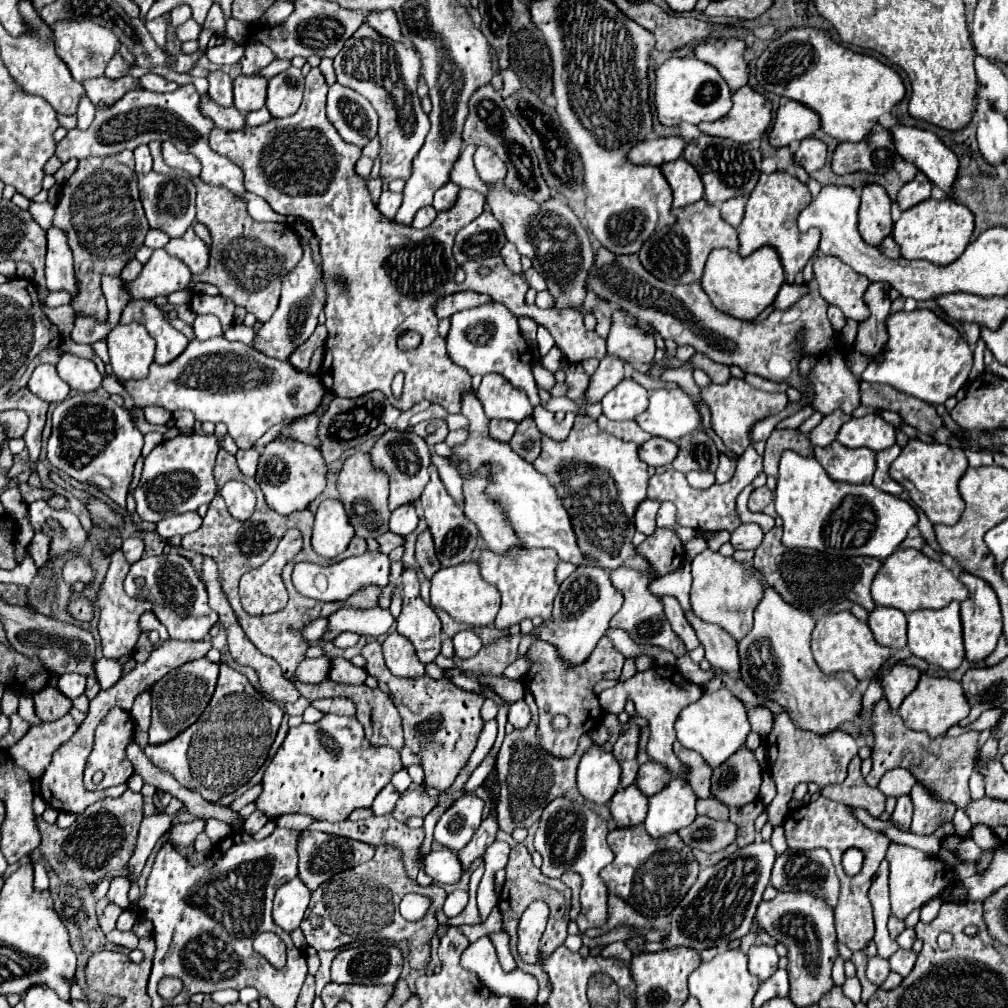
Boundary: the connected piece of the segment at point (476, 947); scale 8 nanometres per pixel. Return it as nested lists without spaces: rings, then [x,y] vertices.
[[[480,938],[474,944],[468,946],[468,950],[462,954],[462,966],[476,972],[480,980],[498,996],[510,996],[514,1000],[526,1000],[528,1004],[536,1002],[538,994],[538,982],[532,980],[530,974],[522,970],[514,970],[506,974],[500,968],[494,944],[490,938]]]

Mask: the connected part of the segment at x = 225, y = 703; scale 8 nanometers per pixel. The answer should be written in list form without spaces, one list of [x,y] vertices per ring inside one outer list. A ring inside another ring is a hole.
[[[220,664],[216,692],[204,714],[176,738],[156,746],[148,744],[144,752],[158,768],[170,772],[182,786],[202,794],[208,802],[216,802],[244,786],[266,762],[282,716],[284,712],[274,702],[266,700],[246,676],[228,664]]]

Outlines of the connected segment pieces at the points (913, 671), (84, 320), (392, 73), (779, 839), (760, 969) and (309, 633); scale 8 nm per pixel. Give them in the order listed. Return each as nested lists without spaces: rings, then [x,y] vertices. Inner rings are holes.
[[[894,664],[892,670],[882,678],[882,690],[892,710],[896,710],[902,700],[916,688],[920,670],[908,664]]]
[[[76,312],[74,314],[74,328],[72,328],[72,340],[74,342],[84,342],[84,344],[94,344],[98,340],[104,340],[108,336],[110,328],[106,322],[98,322],[94,316]]]
[[[362,24],[356,30],[356,36],[352,36],[334,58],[334,70],[338,82],[366,96],[380,116],[378,136],[382,182],[390,184],[396,178],[408,180],[412,174],[412,160],[420,152],[430,130],[430,120],[424,114],[420,98],[416,94],[416,80],[420,74],[420,58],[416,50],[408,50],[404,44],[388,40],[372,30],[368,24]]]
[[[778,826],[778,828],[774,828],[774,834],[772,834],[772,846],[776,848],[776,852],[778,854],[782,854],[786,848],[788,848],[788,844],[786,844],[786,836],[784,836],[784,828],[782,826]]]
[[[754,944],[748,950],[748,970],[760,980],[770,978],[778,970],[778,954],[774,948],[764,944]]]
[[[316,618],[314,622],[310,622],[310,624],[302,630],[302,638],[308,640],[308,642],[318,642],[320,636],[326,632],[326,630],[324,630],[326,626],[328,626],[328,618]]]

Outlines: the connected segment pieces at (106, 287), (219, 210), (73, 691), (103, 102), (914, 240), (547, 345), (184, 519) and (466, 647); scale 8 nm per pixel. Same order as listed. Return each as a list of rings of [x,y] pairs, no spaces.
[[[102,276],[102,292],[104,292],[106,302],[108,302],[108,324],[110,324],[110,328],[114,328],[118,324],[120,314],[130,300],[130,294],[126,294],[122,290],[122,284],[126,284],[126,282],[120,280],[118,276]]]
[[[200,177],[192,178],[196,187],[196,220],[210,230],[212,252],[210,264],[202,276],[192,276],[188,284],[188,298],[194,294],[198,282],[208,282],[220,288],[224,298],[230,298],[236,306],[244,306],[256,316],[258,322],[266,322],[280,298],[282,278],[300,262],[302,246],[298,236],[288,224],[276,222],[256,222],[246,212],[246,202],[238,200],[226,188],[216,188],[204,184]]]
[[[62,674],[56,682],[56,688],[58,692],[62,692],[66,698],[74,700],[78,696],[84,694],[84,688],[86,688],[86,676],[82,674]]]
[[[104,76],[100,78],[92,78],[84,82],[86,94],[88,98],[92,98],[92,104],[96,110],[100,108],[110,108],[112,104],[116,104],[116,100],[120,100],[126,92],[130,90],[140,90],[140,82],[132,76],[120,78],[120,80],[108,80]]]
[[[930,198],[916,204],[912,210],[902,212],[900,220],[894,224],[892,236],[900,246],[902,258],[906,260],[922,258],[932,264],[944,266],[944,264],[952,264],[956,258],[962,256],[962,252],[970,244],[972,230],[974,230],[974,214],[966,206],[954,202],[952,198],[944,198],[944,200]]]
[[[538,326],[536,341],[541,356],[545,356],[554,346],[554,340],[551,334],[543,326]]]
[[[184,512],[184,514],[176,514],[176,516],[170,516],[162,522],[158,522],[156,532],[162,538],[172,538],[176,534],[184,536],[184,534],[190,534],[190,532],[198,530],[200,524],[202,524],[202,518],[198,516],[198,512]]]
[[[462,630],[452,640],[454,640],[456,656],[462,658],[462,660],[476,656],[480,652],[480,648],[482,648],[482,640],[476,636],[474,630]]]

